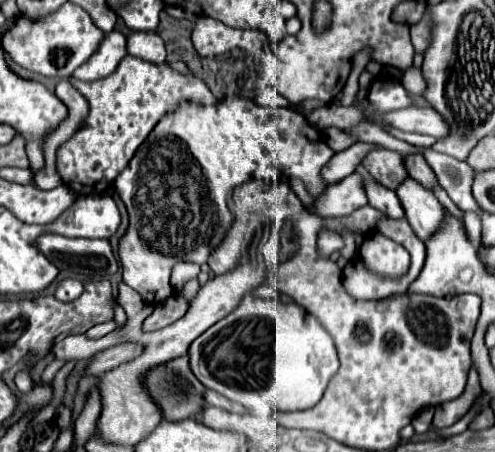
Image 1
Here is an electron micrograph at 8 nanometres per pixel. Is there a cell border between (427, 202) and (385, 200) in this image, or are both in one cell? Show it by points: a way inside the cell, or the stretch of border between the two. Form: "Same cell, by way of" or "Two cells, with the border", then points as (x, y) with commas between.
Two cells, with the border (395, 191), (395, 193), (397, 193), (397, 195), (399, 196), (401, 203), (403, 204), (403, 209), (406, 211), (406, 219)

